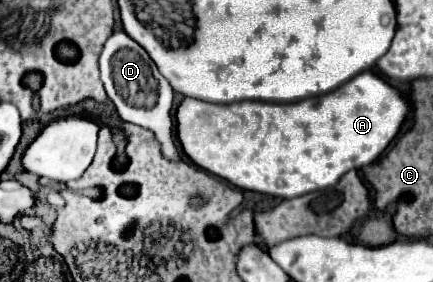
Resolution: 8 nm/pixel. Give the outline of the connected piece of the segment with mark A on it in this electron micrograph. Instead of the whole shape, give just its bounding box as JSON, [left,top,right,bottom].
[177,71,409,197]

